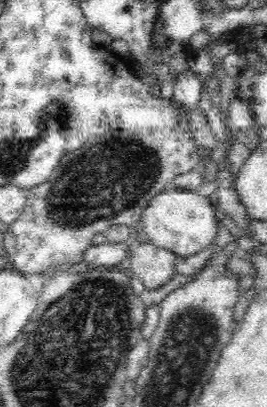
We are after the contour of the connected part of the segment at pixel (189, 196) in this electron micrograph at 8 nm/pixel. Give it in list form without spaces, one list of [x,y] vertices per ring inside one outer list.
[[[173,187],[158,194],[149,203],[142,212],[139,227],[145,232],[147,240],[159,248],[166,248],[178,257],[191,256],[214,242],[217,236],[217,215],[218,212],[211,205],[208,196]]]

